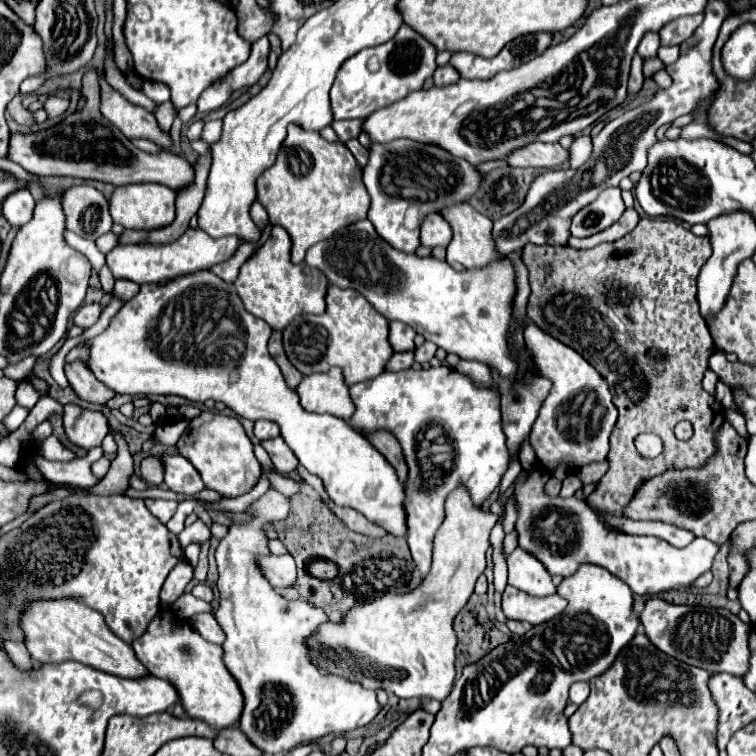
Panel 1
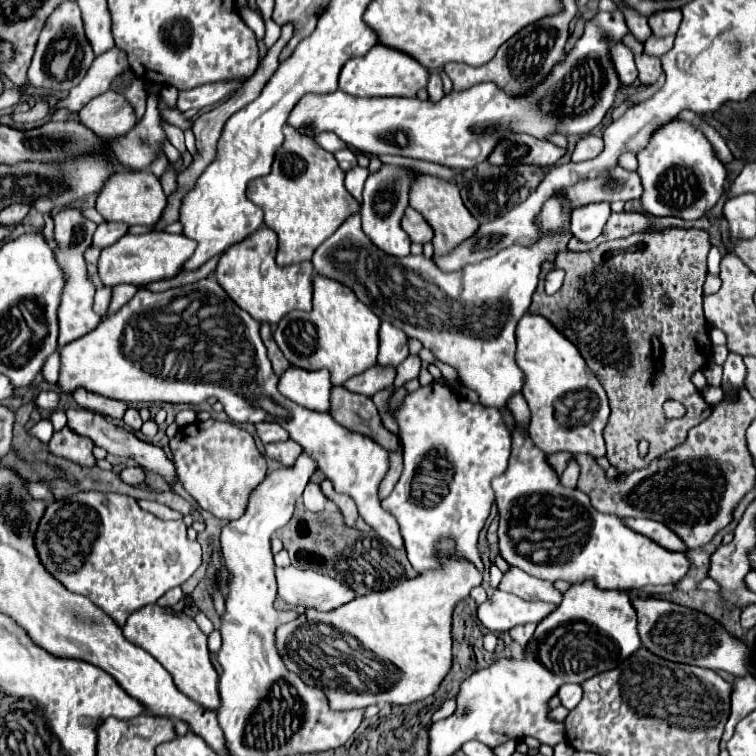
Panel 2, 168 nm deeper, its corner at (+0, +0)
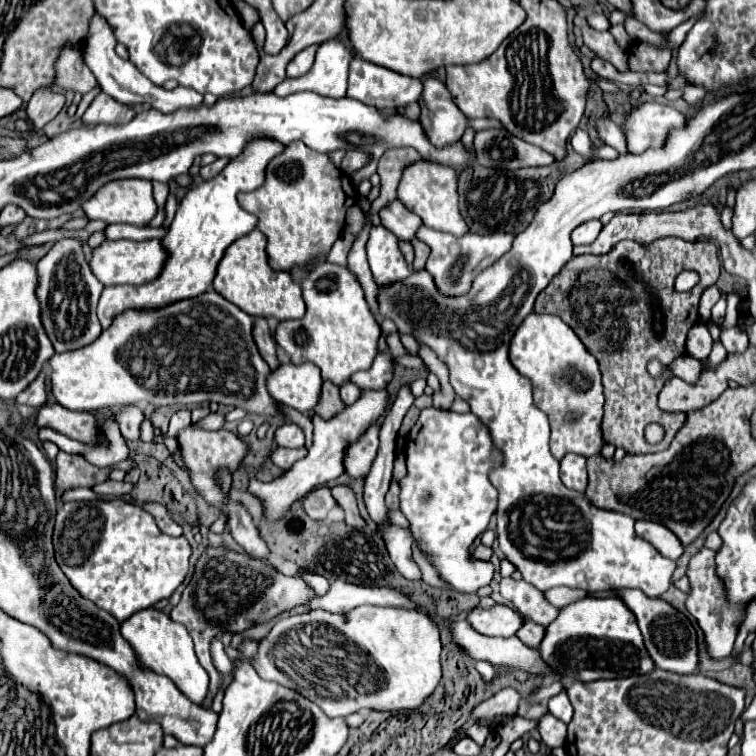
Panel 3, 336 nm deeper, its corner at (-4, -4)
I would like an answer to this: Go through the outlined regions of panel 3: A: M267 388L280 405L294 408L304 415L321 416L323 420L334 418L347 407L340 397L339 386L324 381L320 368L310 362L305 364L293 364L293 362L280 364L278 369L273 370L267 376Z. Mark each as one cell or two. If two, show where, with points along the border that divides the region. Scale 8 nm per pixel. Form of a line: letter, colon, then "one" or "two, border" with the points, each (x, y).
A: two, border (324, 381), (321, 385), (319, 399), (311, 411), (312, 413)

